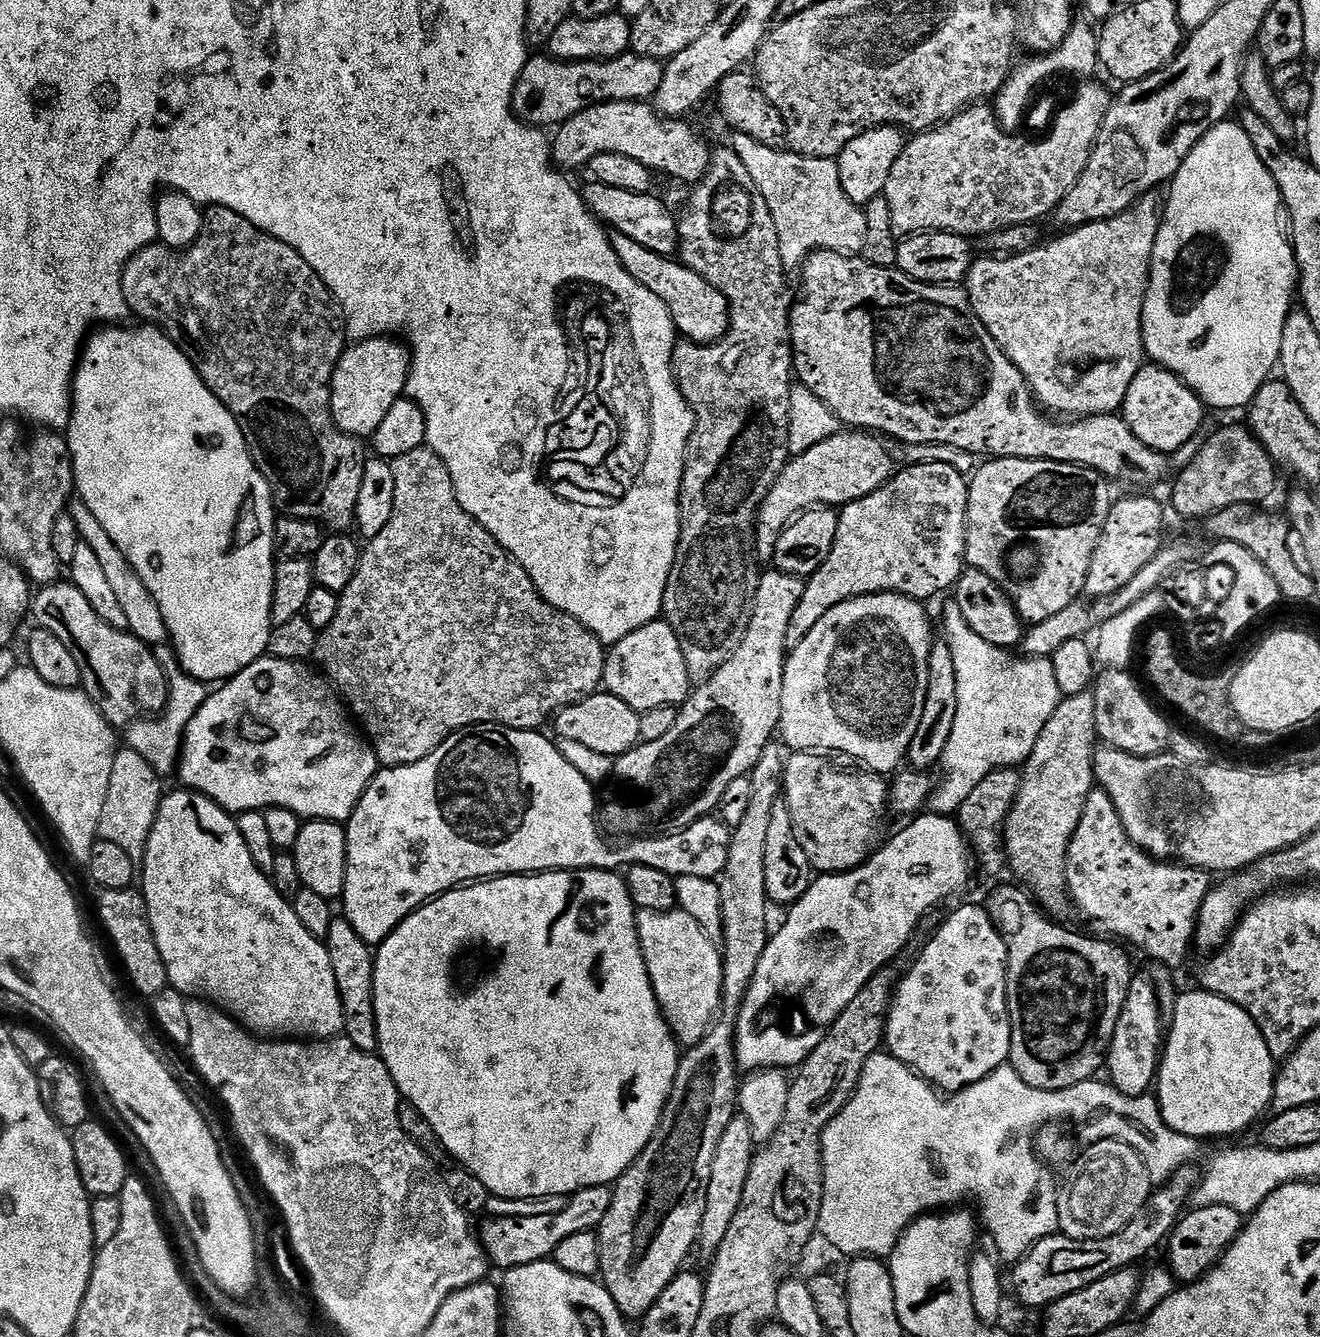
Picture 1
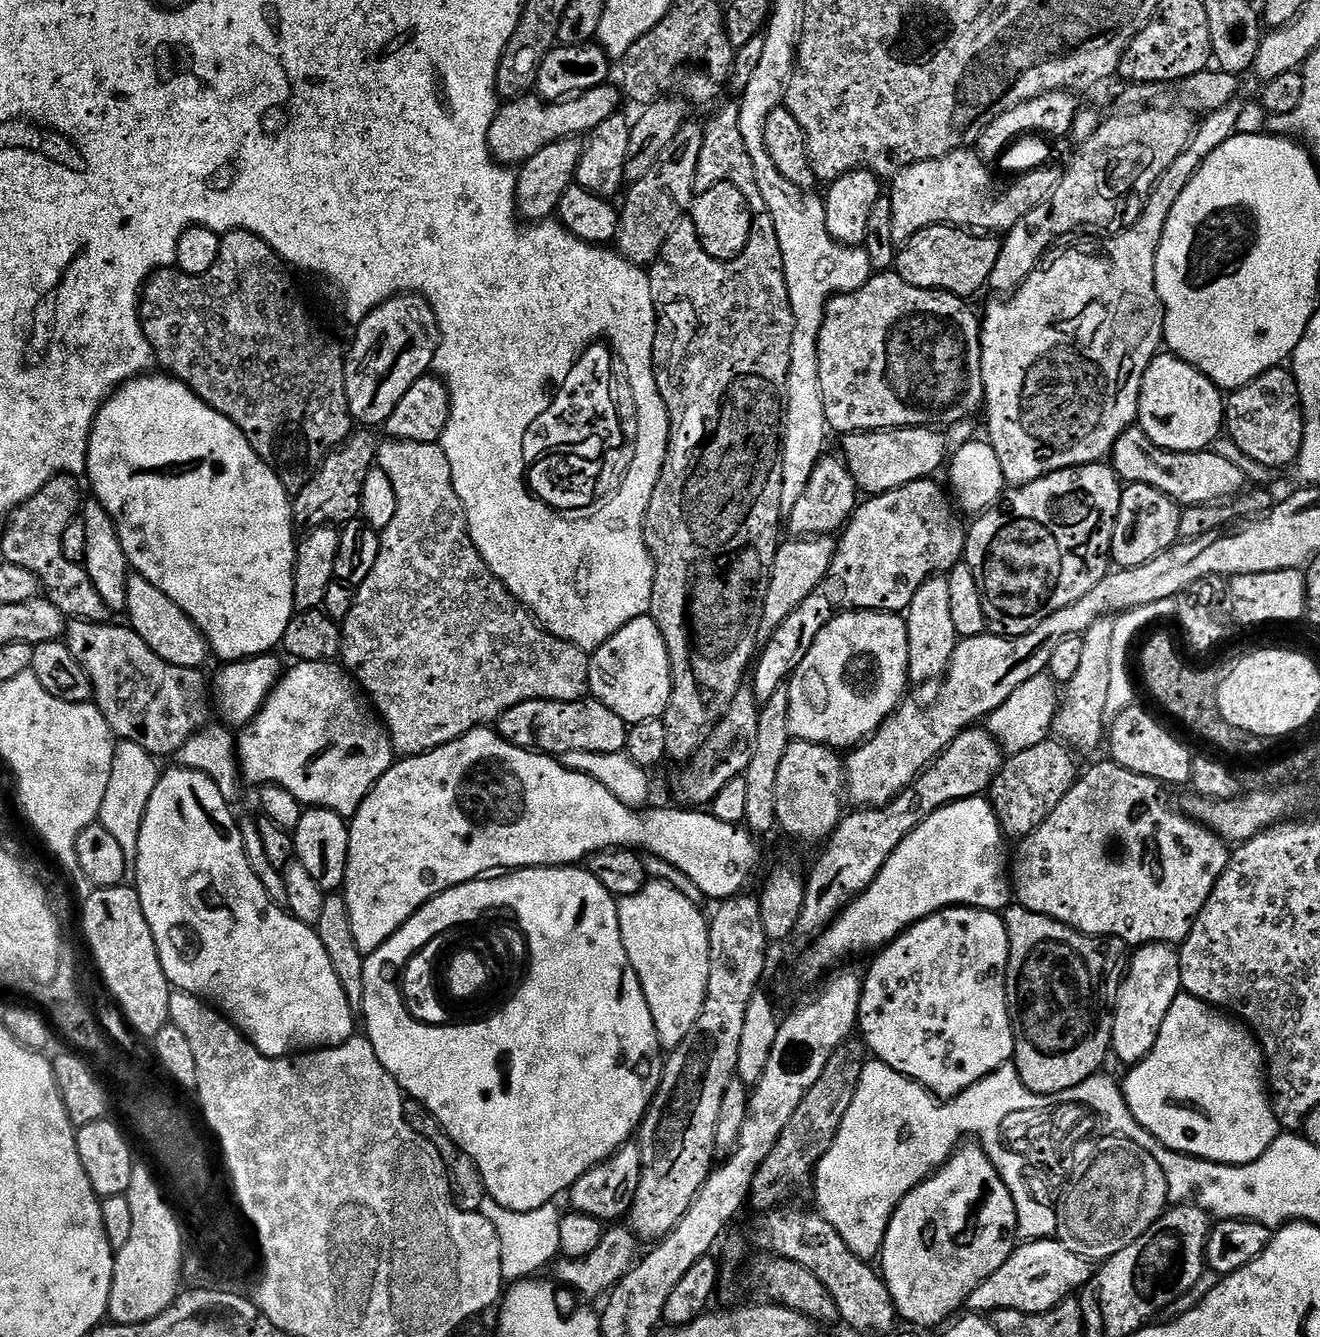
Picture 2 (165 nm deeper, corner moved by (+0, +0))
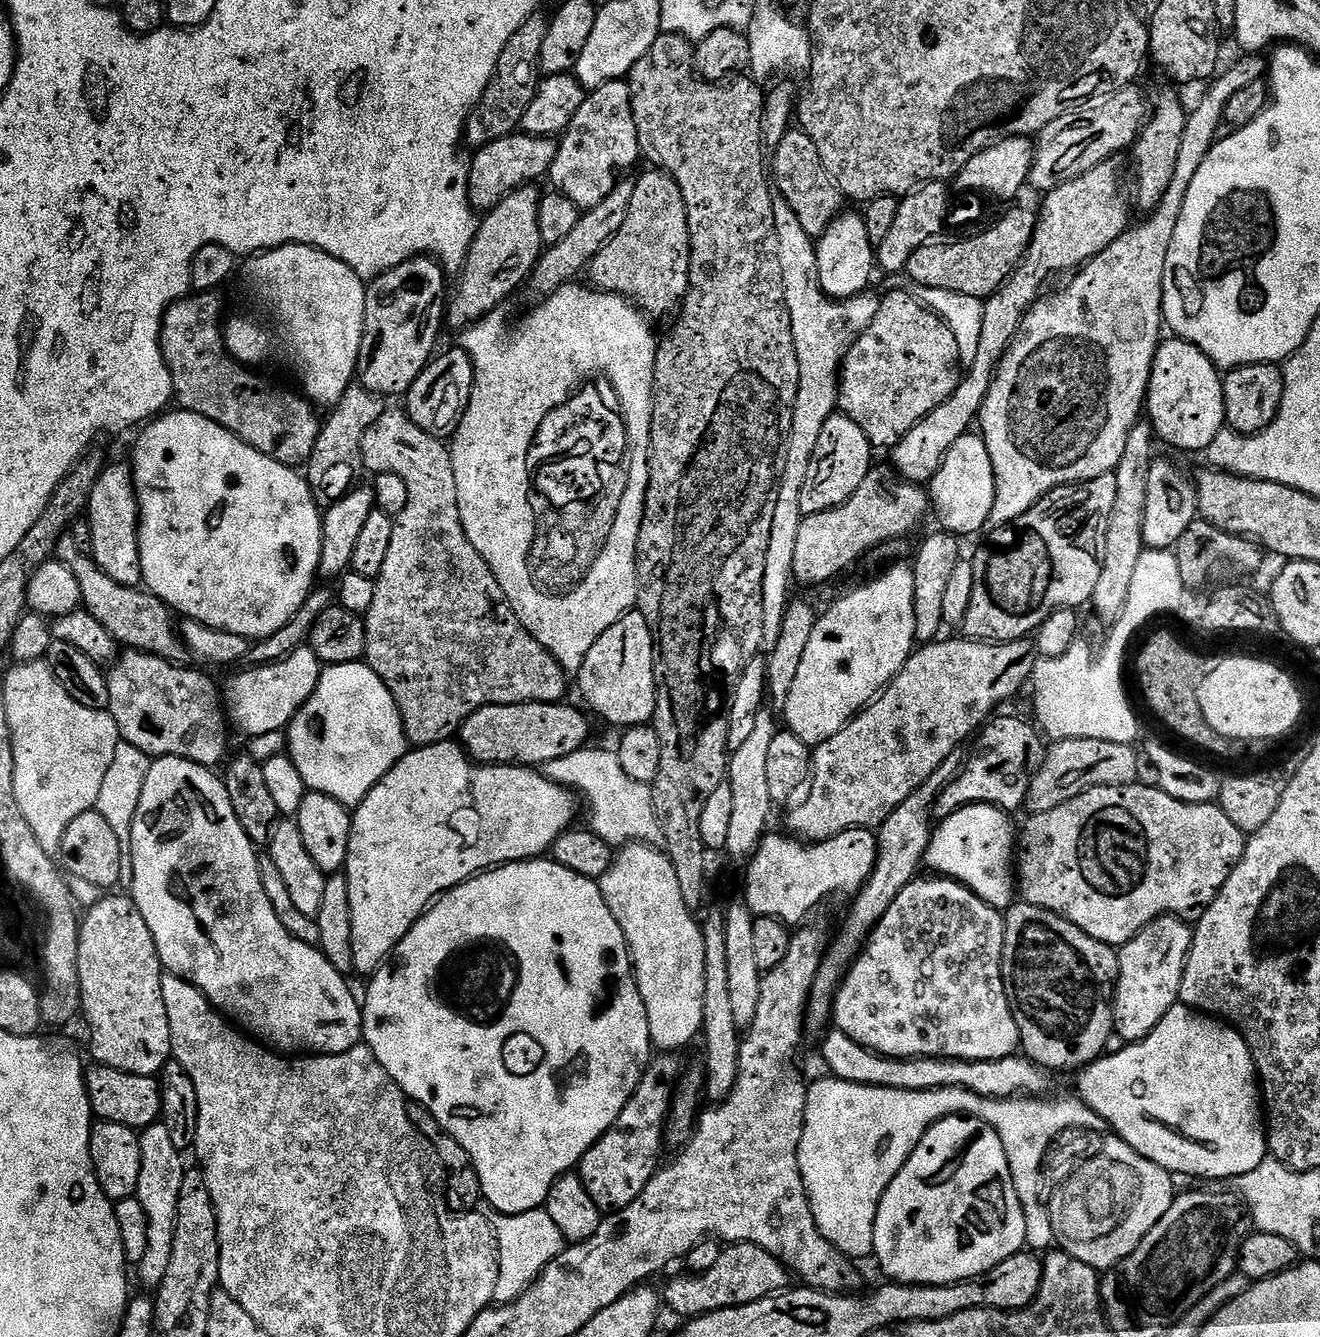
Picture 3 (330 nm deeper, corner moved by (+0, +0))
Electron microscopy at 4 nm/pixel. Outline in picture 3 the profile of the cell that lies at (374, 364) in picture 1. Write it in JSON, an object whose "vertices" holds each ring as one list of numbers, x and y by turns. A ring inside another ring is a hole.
{"vertices":[[422,255,415,260,402,262,402,266,394,266,389,272,376,277,367,285,364,337,358,365,358,380,366,390,385,398,403,397,411,390,418,374,422,374,422,370,433,359,437,351,436,339,440,336,440,327,443,329,446,324,444,279,446,273,440,261]]}

